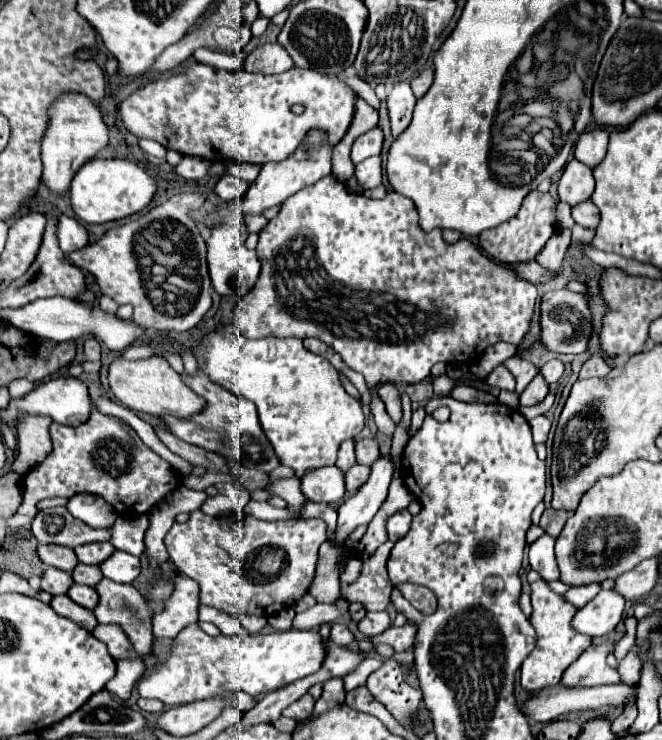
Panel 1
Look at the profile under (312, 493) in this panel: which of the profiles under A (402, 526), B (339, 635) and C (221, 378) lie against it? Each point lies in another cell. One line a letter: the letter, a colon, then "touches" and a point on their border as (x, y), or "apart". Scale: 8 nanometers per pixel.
A: apart
B: apart
C: touches (315, 469)

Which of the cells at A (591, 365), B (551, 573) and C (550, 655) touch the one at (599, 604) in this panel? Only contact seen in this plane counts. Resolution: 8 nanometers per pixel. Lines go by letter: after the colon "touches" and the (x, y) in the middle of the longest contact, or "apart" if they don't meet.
A: apart
B: apart
C: touches (576, 629)

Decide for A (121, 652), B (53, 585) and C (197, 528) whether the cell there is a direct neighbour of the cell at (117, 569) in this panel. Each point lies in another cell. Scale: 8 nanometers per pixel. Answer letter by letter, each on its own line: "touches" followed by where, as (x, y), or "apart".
A: apart
B: apart
C: apart

